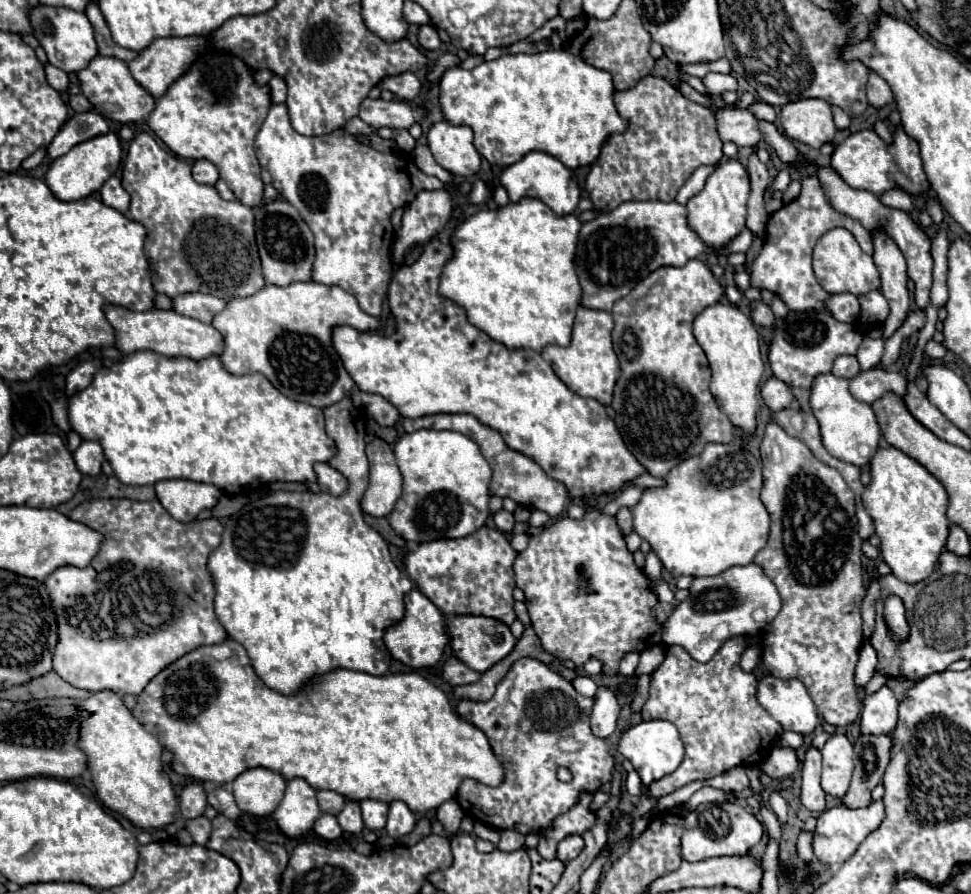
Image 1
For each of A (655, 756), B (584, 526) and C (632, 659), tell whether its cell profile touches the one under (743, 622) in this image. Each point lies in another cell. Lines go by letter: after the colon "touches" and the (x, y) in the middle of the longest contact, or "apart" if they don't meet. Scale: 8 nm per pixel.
A: apart
B: touches (661, 633)
C: apart

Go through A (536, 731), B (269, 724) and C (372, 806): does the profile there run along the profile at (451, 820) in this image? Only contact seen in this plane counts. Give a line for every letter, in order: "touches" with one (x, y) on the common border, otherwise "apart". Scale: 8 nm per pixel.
A: touches (459, 805)
B: touches (444, 802)
C: apart

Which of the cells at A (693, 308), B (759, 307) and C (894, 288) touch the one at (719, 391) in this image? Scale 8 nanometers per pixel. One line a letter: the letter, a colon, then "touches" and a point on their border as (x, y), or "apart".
A: touches (709, 364)
B: touches (751, 319)
C: apart

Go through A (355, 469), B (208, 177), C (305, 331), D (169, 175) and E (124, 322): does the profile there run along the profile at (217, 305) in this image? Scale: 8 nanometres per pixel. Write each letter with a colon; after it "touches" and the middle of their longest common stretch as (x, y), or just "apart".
A: apart
B: apart
C: touches (218, 312)
D: touches (201, 292)
E: touches (190, 316)

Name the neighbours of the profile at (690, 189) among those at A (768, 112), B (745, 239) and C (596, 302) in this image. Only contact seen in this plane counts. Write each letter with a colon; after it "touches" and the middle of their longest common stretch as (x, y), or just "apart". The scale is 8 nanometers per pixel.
A: apart
B: apart
C: touches (679, 203)

